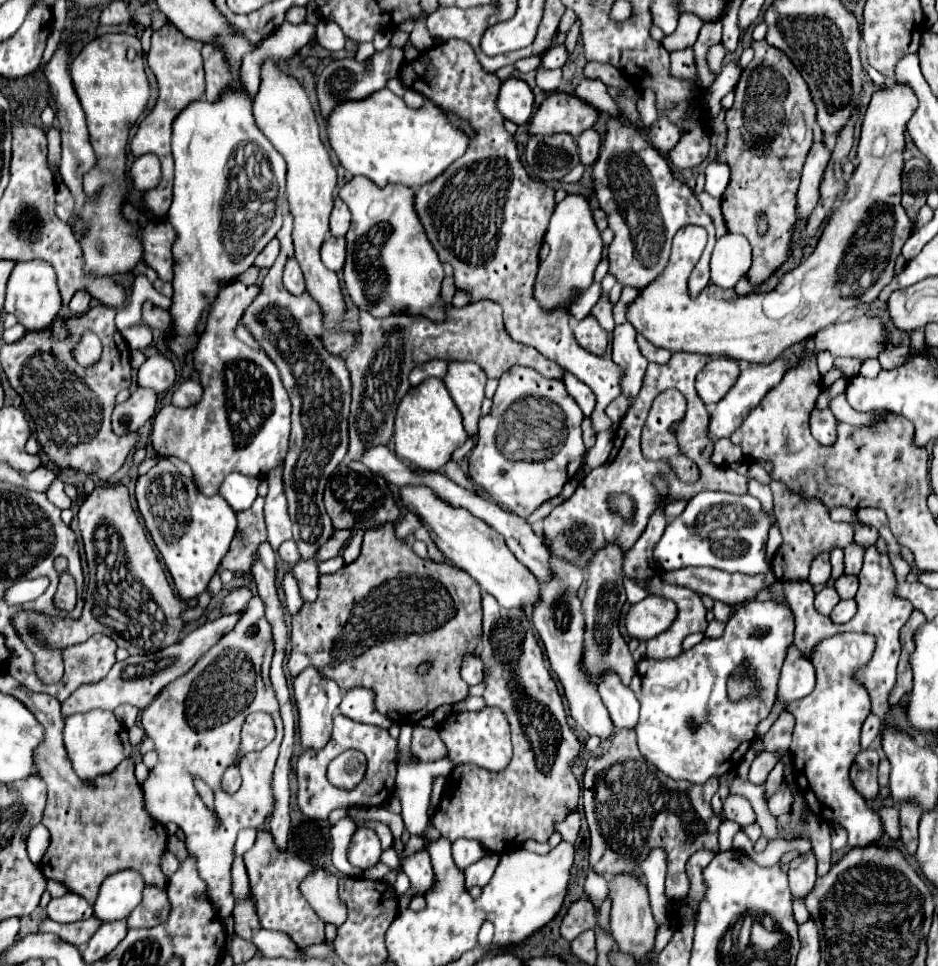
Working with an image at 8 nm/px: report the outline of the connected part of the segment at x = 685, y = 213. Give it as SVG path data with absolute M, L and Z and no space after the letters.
M618 120L608 122L608 134L600 148L600 156L594 164L594 190L600 208L608 214L608 226L614 230L614 242L610 244L610 272L622 286L646 288L668 264L670 244L674 234L688 226L698 224L708 230L708 244L698 260L698 266L690 274L690 292L698 294L710 282L710 254L714 250L714 224L700 208L694 192L674 178L666 158L648 144L642 134Z

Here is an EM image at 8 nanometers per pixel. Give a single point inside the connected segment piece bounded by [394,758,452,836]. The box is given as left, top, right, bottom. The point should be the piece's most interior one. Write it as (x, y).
(414, 781)

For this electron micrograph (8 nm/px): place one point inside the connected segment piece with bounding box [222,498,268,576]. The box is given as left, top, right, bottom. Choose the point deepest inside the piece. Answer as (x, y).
(251, 532)

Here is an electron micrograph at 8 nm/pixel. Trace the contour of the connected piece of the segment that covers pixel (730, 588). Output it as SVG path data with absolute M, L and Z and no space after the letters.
M686 568L674 572L662 572L662 582L674 586L686 586L698 594L706 594L712 600L720 600L726 604L740 604L748 598L754 598L766 584L776 582L774 574L766 576L744 576L744 574L728 574L714 568Z

